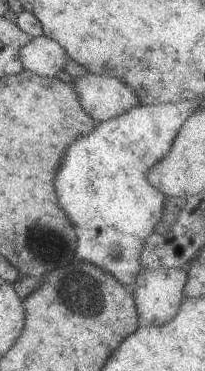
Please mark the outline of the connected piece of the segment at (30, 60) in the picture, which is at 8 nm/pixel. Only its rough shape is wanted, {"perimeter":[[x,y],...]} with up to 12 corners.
{"perimeter":[[35,36],[18,49],[25,70],[55,78],[67,52]]}

